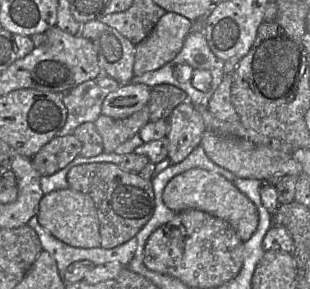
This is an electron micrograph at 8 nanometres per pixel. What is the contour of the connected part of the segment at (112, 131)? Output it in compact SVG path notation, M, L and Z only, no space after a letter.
M147 104L127 118L114 119L100 114L93 123L102 138L103 152L112 153L119 145L139 133L148 122L150 119Z

